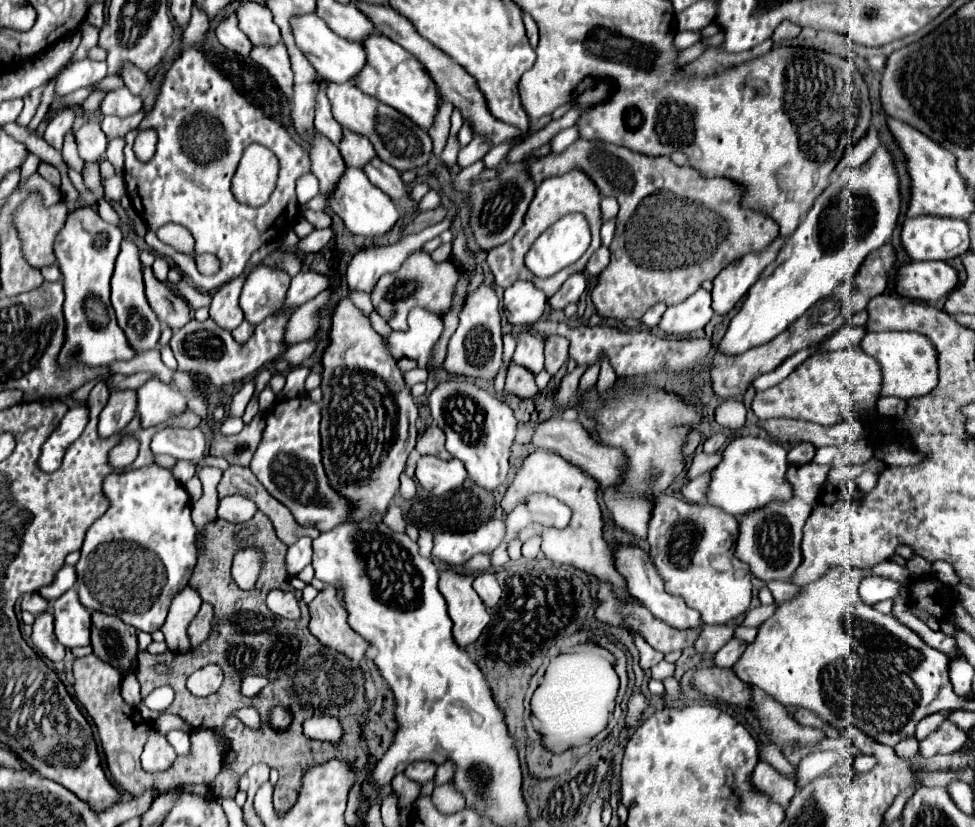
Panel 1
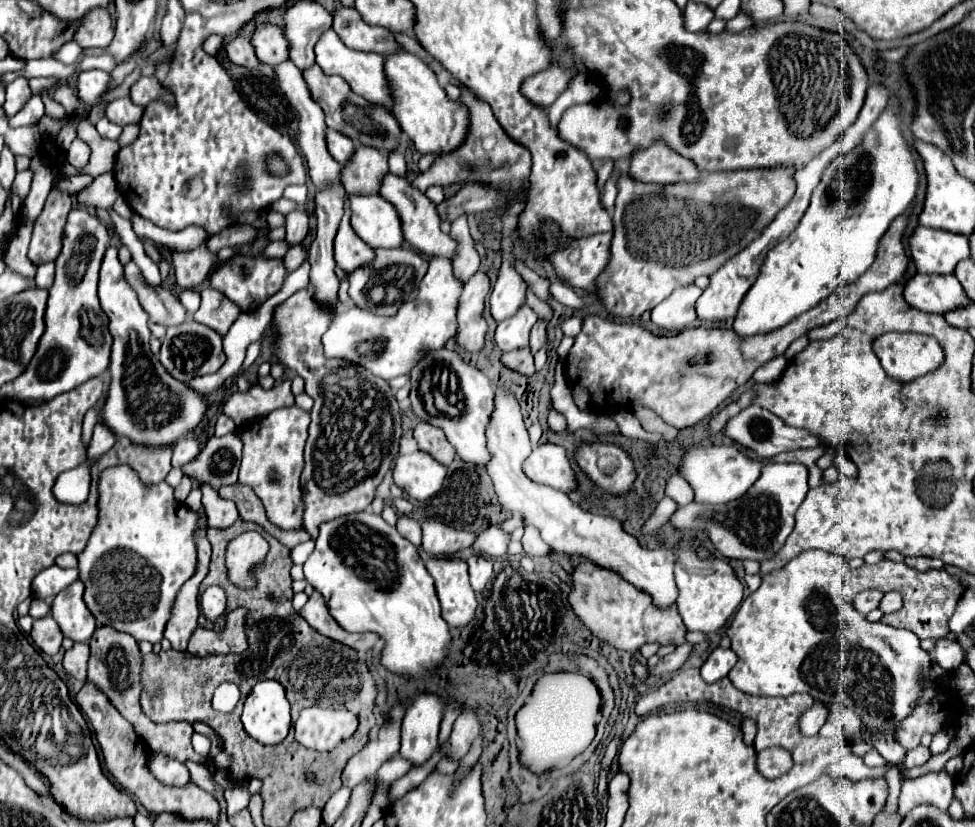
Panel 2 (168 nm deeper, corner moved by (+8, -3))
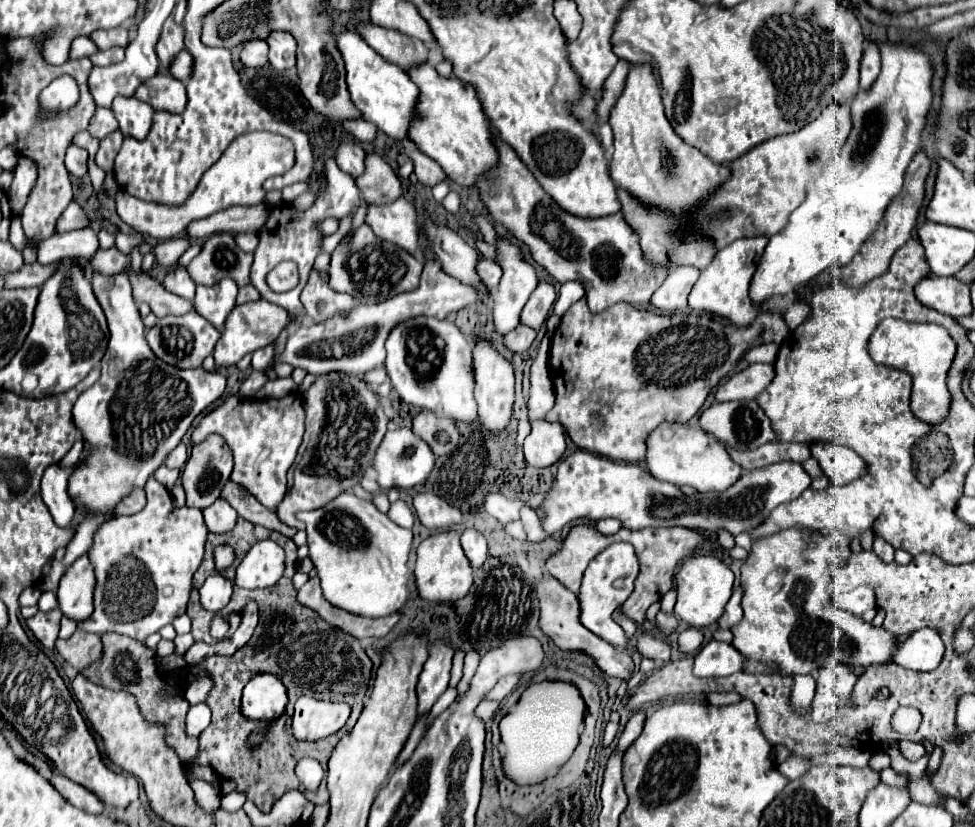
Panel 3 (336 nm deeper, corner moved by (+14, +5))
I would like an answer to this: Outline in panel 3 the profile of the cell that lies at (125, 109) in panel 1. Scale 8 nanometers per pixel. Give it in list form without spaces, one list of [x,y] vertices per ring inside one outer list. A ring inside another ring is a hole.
[[[118,95],[112,101],[112,113],[120,123],[122,133],[128,137],[136,137],[136,139],[144,139],[150,131],[150,123],[152,123],[152,107],[138,101],[136,97],[122,97]]]

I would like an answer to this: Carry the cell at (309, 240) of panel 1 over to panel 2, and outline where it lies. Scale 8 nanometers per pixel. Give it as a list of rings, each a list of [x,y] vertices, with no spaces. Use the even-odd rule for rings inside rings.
[[[270,241],[264,247],[262,257],[278,257],[278,259],[282,259],[286,255],[286,251],[288,251],[288,245],[284,241]]]

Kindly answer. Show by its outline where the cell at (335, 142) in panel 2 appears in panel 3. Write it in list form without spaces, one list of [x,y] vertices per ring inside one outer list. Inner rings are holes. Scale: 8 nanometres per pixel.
[[[342,139],[336,143],[334,147],[334,155],[336,155],[336,163],[342,171],[346,171],[352,177],[358,177],[364,171],[364,149],[352,141],[352,139]]]

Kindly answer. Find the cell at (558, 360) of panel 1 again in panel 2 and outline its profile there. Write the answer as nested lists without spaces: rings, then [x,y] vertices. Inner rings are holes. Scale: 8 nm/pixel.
[[[538,319],[538,323],[532,327],[530,331],[530,347],[532,347],[532,353],[536,353],[544,343],[546,343],[546,321],[544,319]]]

